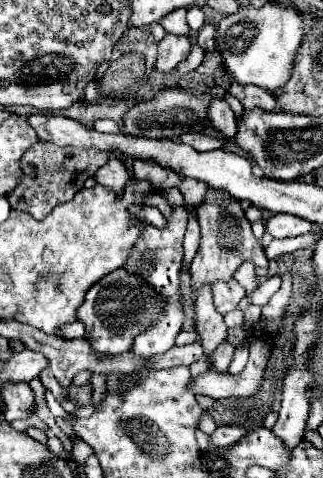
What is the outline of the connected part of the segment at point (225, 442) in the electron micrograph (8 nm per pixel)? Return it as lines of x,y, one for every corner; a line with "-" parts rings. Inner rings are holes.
220,426
212,436
210,442
214,442
214,446
224,448
224,446
232,446
236,440
240,440
251,428
243,426

